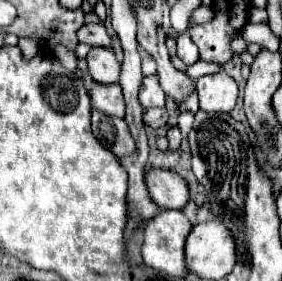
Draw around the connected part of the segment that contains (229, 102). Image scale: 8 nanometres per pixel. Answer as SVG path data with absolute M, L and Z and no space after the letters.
M208 74L196 80L200 108L204 112L232 112L238 100L238 84L228 74Z

